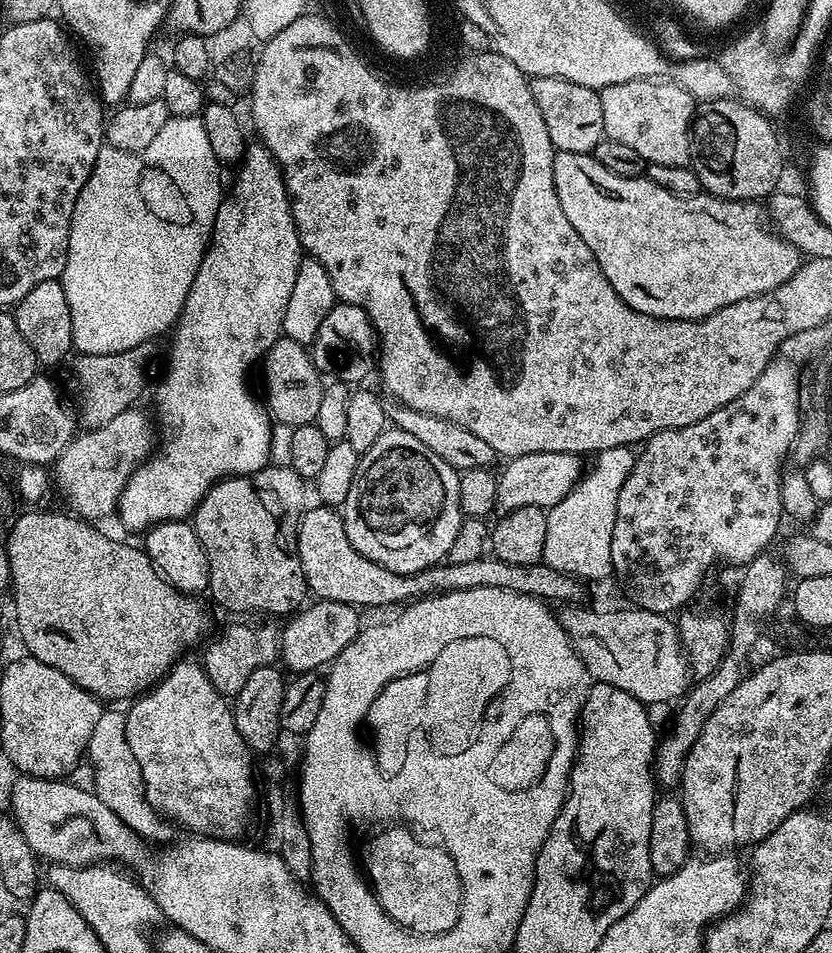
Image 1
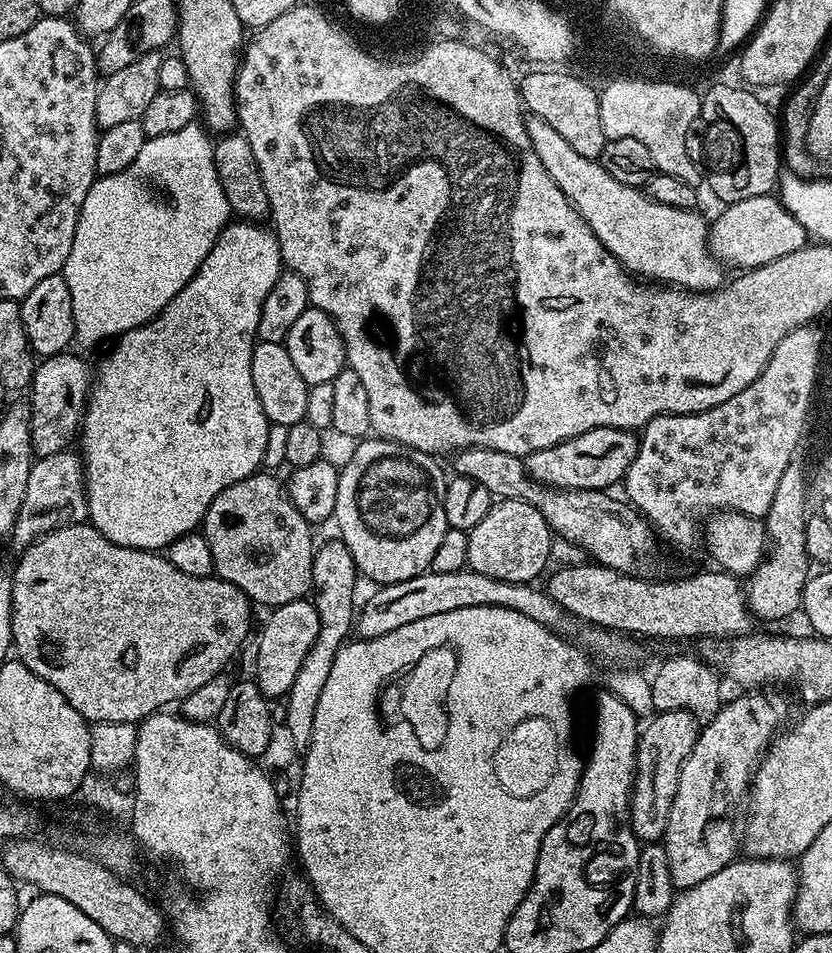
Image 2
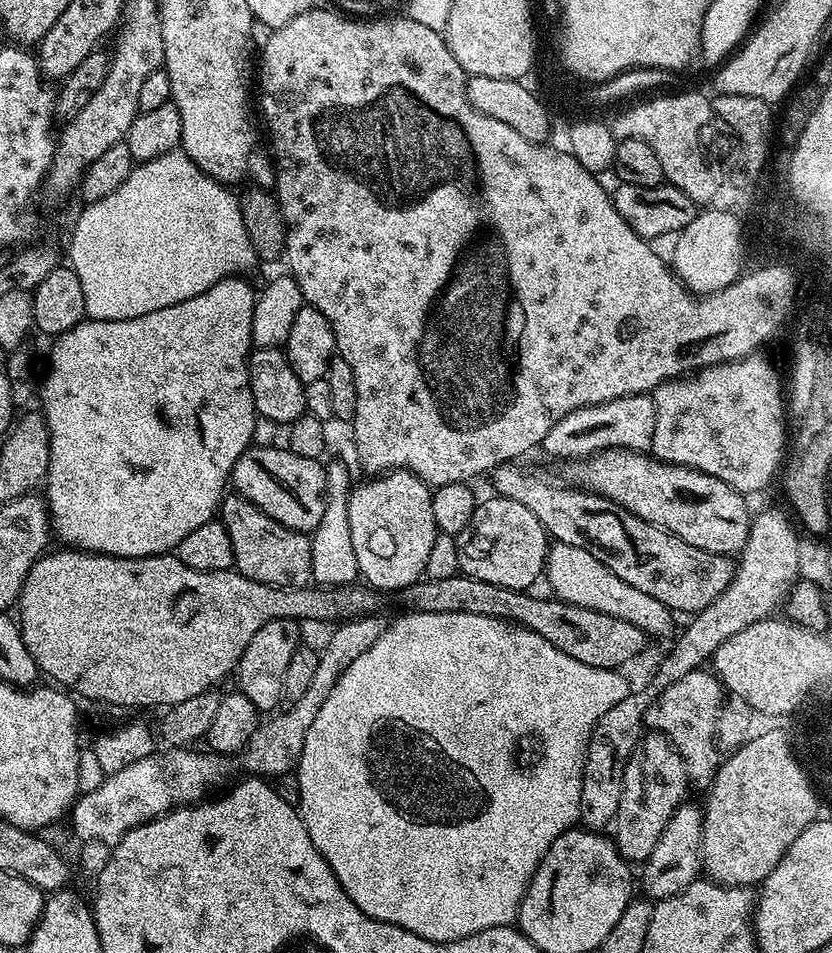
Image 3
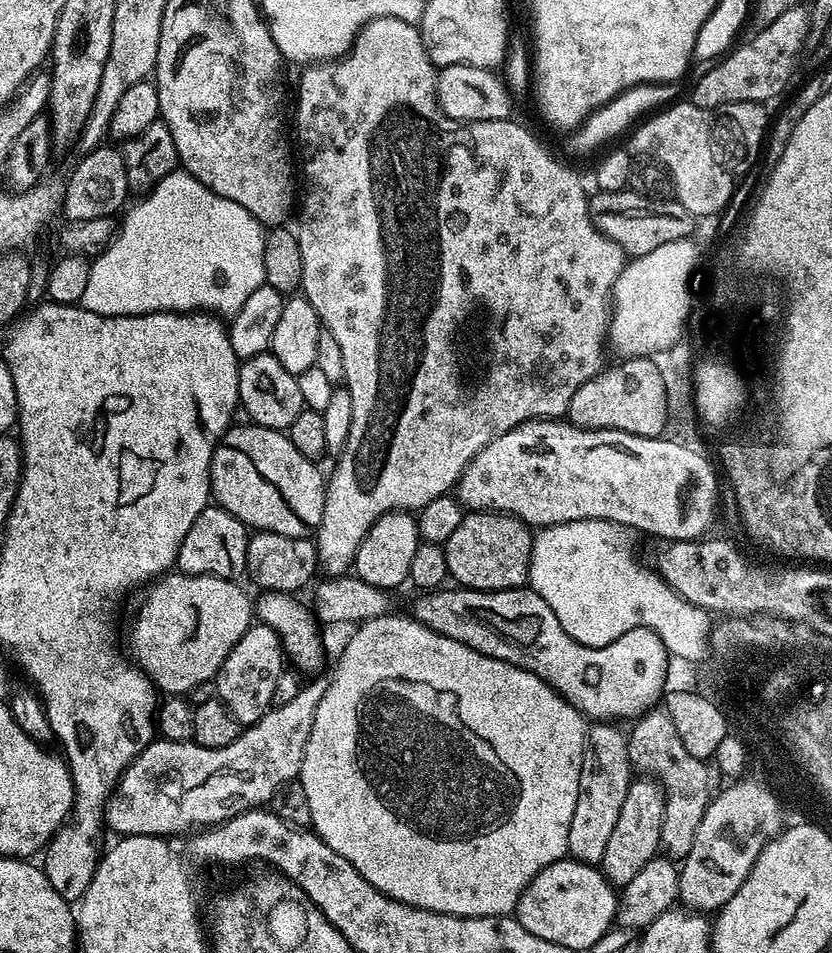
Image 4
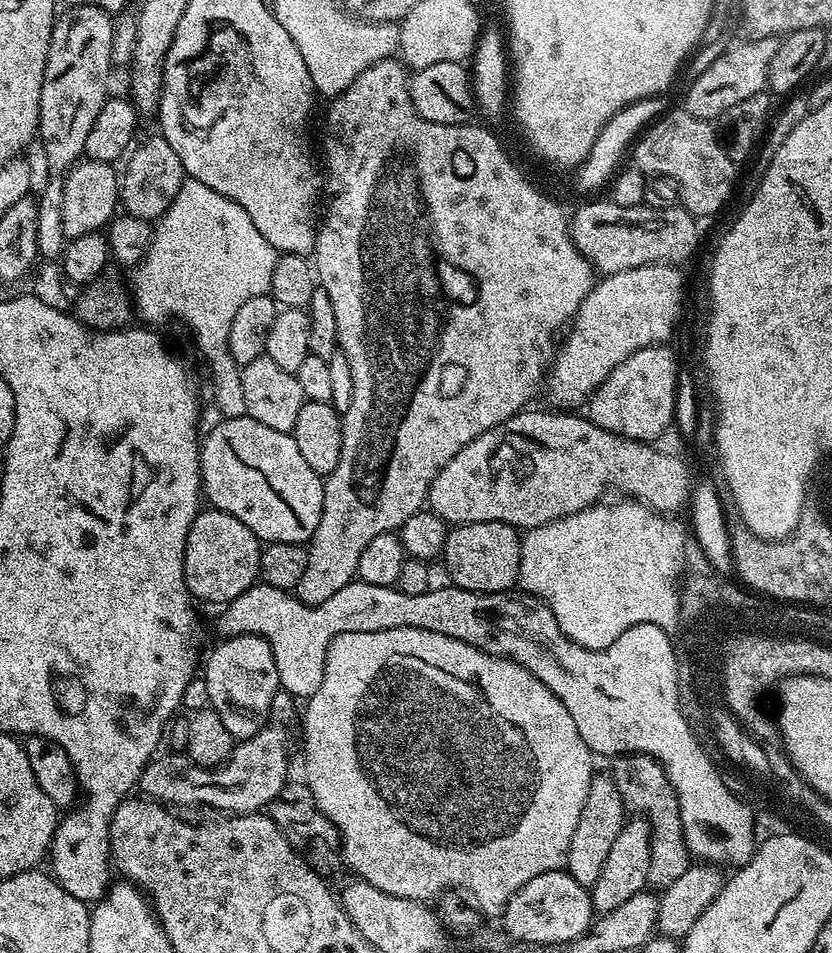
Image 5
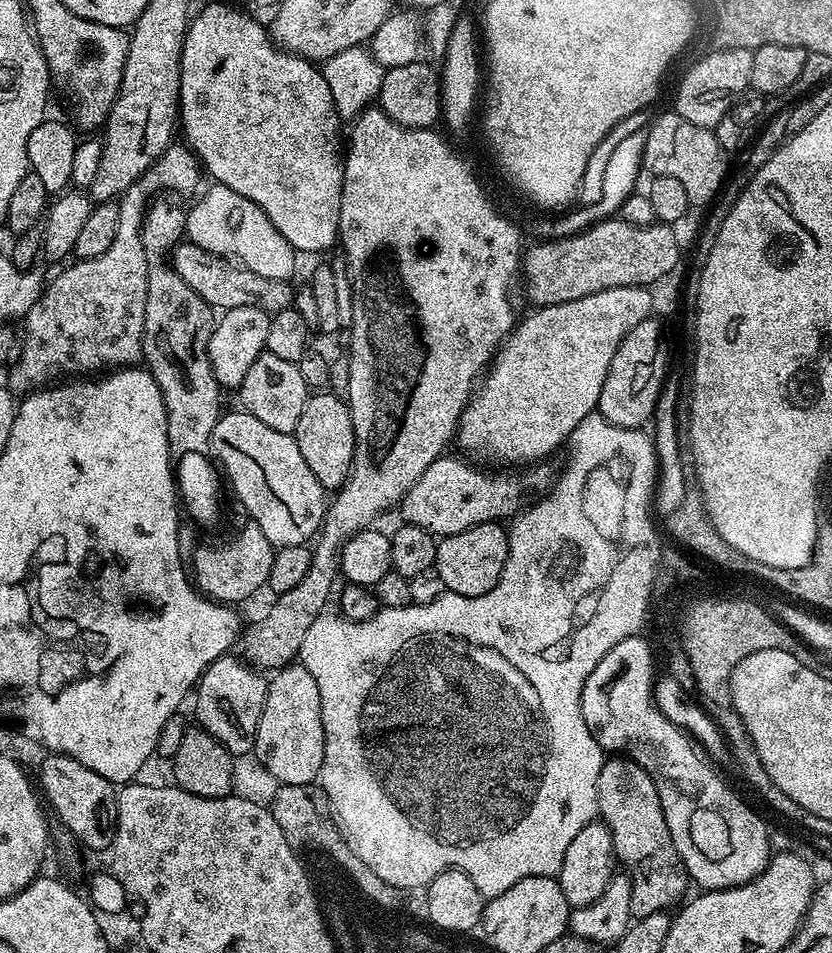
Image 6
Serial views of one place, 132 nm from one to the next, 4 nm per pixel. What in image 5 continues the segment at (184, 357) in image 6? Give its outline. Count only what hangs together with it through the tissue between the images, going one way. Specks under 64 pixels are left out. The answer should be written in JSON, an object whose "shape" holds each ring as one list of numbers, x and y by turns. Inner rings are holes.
{"shape":[[163,136,154,137,139,144,127,155,124,172,122,168,120,183,120,201,123,211,138,220,154,222,164,216,171,202,184,184,186,173,178,154,174,154,170,144]]}

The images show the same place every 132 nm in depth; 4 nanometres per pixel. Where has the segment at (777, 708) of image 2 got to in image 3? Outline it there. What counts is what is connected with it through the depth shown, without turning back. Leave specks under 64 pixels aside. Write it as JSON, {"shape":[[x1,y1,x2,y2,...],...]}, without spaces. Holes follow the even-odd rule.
{"shape":[[689,802,681,803,675,814,666,822,666,830,662,830,662,838,658,838,658,846,650,854,650,858,643,861,644,868,644,892,647,899,655,902,665,900,690,886,701,875,702,857,702,826,704,825,704,813]]}

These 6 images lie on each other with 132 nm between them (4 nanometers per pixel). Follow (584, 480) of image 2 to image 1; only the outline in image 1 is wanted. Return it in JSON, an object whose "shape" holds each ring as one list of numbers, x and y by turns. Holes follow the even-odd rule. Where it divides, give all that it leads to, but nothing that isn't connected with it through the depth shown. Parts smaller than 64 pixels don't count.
{"shape":[[539,452,538,454,522,454,511,457,504,469,499,469,496,481,498,494,496,506,501,513,513,512,522,506,538,506,545,510,553,508,580,481,582,467,581,457,565,452]]}

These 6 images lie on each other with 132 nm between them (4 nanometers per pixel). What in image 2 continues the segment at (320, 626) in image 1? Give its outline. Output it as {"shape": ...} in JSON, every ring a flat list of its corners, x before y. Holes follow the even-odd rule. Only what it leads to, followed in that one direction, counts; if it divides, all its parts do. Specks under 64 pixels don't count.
{"shape":[[305,598,286,602,267,613,268,621,260,632,260,641,256,644,256,685,262,694,269,698,284,698,305,661,306,654,314,645,319,632,319,614,313,601]]}

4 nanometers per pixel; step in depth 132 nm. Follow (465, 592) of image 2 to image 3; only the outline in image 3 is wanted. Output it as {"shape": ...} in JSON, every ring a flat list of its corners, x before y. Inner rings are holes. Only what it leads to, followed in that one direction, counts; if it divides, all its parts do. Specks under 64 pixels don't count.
{"shape":[[380,614,358,616,355,620,346,620,333,627,336,629,329,634,324,649,318,652,306,694,302,695,298,704,289,712,281,712,268,718,273,720,265,719,244,747,244,751,239,753,238,760,244,763,244,768,248,771,245,773,256,778,275,778,295,769,302,754,302,746,306,742,306,730,310,730,314,718,318,718,322,702,330,698,330,690,334,690,346,666,350,666,354,658,366,654,366,650,370,650,370,646,374,646,374,642,383,634,385,627,386,620,383,620]]}

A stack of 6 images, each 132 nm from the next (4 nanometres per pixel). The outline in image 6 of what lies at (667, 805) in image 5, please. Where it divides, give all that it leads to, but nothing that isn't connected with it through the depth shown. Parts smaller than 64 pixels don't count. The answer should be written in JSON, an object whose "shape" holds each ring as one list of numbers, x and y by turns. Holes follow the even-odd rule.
{"shape":[[605,759,598,774,596,810,614,838,617,861,632,883,630,906,633,917,675,909,685,899,684,891,690,885,690,877,674,846,674,838,670,838,670,826,666,826,666,814,662,814,662,802,650,774,633,760]]}

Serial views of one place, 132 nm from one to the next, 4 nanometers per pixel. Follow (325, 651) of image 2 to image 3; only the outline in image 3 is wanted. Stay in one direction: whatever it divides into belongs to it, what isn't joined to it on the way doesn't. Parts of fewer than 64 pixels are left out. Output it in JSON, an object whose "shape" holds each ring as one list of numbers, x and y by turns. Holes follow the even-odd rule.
{"shape":[[331,459,325,465,326,498,322,521,310,534,311,568,313,581,323,587,345,587,355,583,359,577,359,568,354,553,354,542,350,537,349,494,352,489,352,470,343,462]]}

